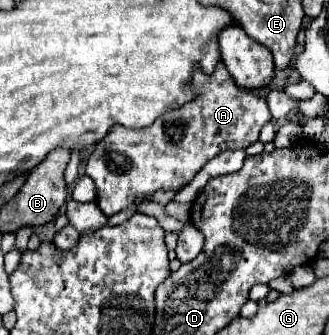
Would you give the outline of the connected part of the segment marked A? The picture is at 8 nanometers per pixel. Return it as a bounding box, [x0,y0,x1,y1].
[86,63,272,215]

